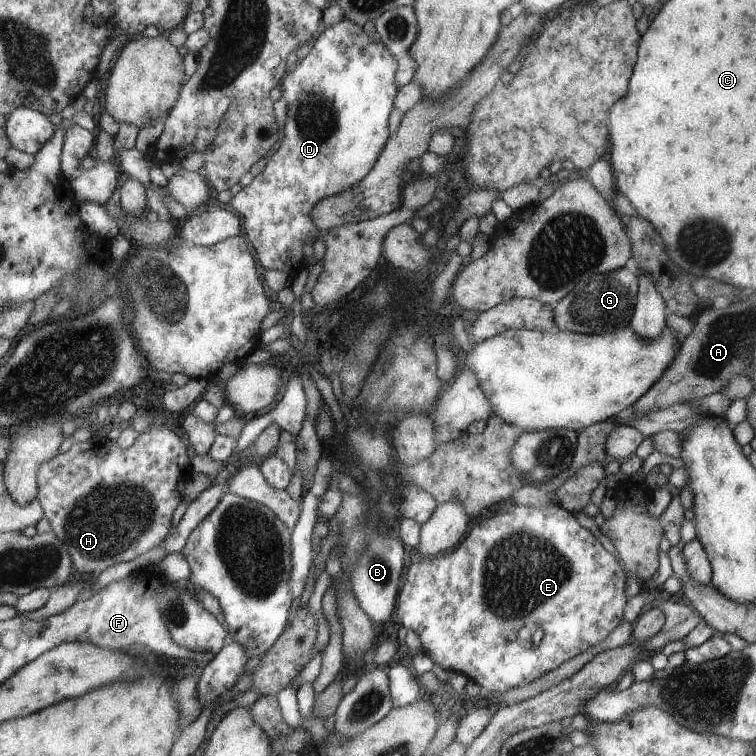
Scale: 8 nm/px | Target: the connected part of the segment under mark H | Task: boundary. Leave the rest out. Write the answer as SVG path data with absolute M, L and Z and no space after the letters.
M166 426L139 433L130 448L120 448L114 441L93 434L86 442L76 442L68 452L44 462L39 470L38 501L52 531L68 548L73 572L100 575L110 566L152 550L169 536L173 512L183 501L182 490L192 473L187 445L180 434Z

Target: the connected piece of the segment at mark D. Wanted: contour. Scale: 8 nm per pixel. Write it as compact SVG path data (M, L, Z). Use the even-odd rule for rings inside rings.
M343 19L334 26L322 29L309 49L284 76L280 90L289 106L284 138L278 150L269 156L264 170L228 202L244 219L248 243L256 250L260 265L266 271L280 270L294 278L304 267L304 246L317 240L318 228L312 222L314 206L322 198L354 188L364 176L370 174L390 137L388 118L392 112L392 102L398 97L396 68L398 62L382 42L374 42L364 34L362 26Z

